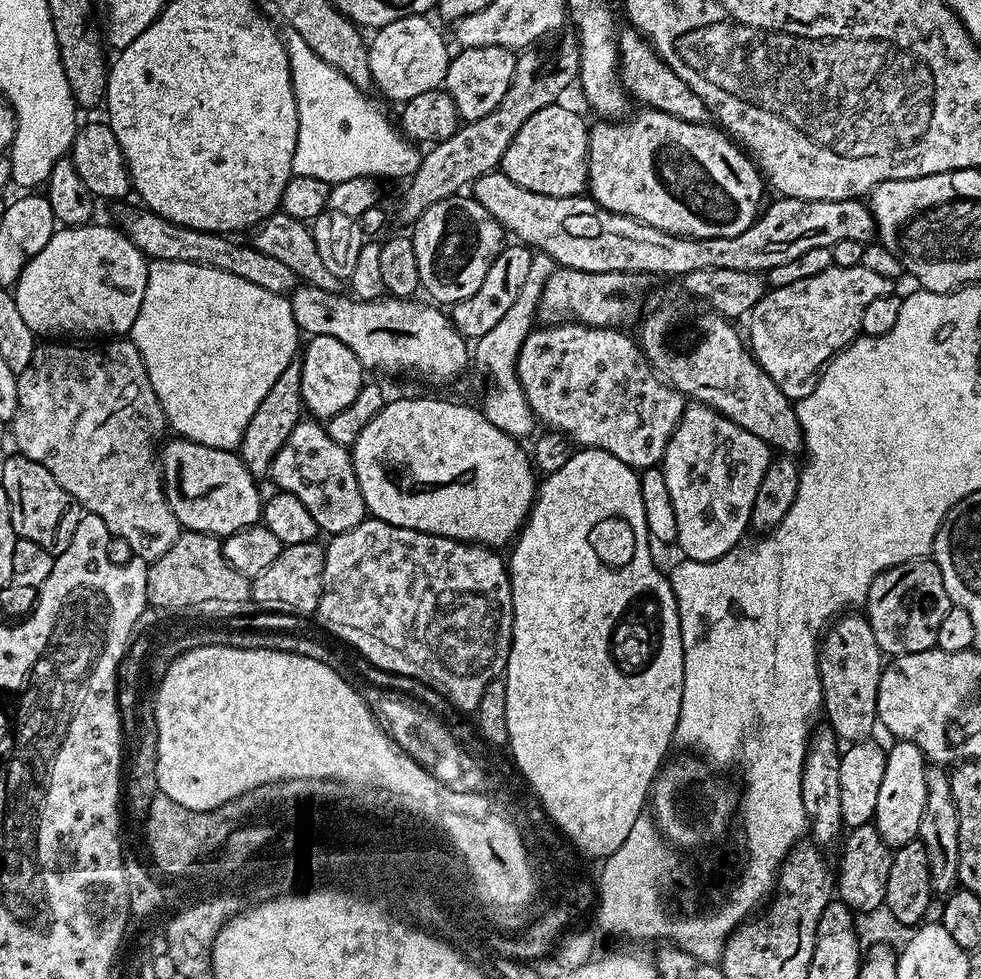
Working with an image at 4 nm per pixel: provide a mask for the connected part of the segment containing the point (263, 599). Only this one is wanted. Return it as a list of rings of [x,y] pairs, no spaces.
[[[316,540],[285,547],[273,564],[251,581],[251,603],[261,604],[268,612],[284,612],[289,608],[292,612],[315,613],[324,585],[324,549],[325,545]]]

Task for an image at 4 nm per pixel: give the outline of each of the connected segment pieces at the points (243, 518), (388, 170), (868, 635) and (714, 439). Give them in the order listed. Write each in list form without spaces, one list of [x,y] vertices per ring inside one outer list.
[[[183,438],[170,440],[159,449],[158,459],[164,477],[164,493],[181,529],[223,538],[261,519],[262,495],[256,489],[257,477],[250,474],[235,451],[202,446]]]
[[[289,31],[286,36],[288,46],[288,61],[292,71],[292,89],[296,95],[298,106],[298,142],[294,150],[294,162],[292,163],[293,173],[306,178],[318,178],[328,185],[338,182],[346,182],[346,178],[358,178],[359,176],[393,176],[394,179],[403,181],[410,178],[418,170],[421,149],[413,141],[405,138],[398,131],[397,125],[392,124],[384,117],[384,112],[374,105],[368,104],[364,97],[365,93],[346,78],[330,62],[326,62],[314,52],[302,39],[302,34]]]
[[[844,614],[839,617],[823,633],[822,639],[820,641],[820,655],[818,657],[820,662],[820,692],[824,696],[824,703],[822,705],[822,716],[825,720],[827,727],[832,729],[832,733],[835,734],[841,741],[844,742],[859,742],[862,740],[867,740],[873,735],[872,731],[877,731],[878,721],[876,719],[876,711],[878,710],[878,682],[880,681],[880,675],[884,673],[884,666],[886,663],[886,657],[883,652],[880,651],[878,642],[874,642],[874,630],[868,625],[867,615],[860,614],[860,616],[852,616],[856,614]]]
[[[689,403],[685,407],[682,418],[678,422],[678,426],[674,430],[674,434],[670,438],[670,442],[664,451],[664,459],[662,461],[662,471],[666,478],[666,490],[670,490],[670,502],[674,502],[674,519],[678,522],[678,534],[676,535],[675,547],[684,551],[683,555],[689,560],[697,560],[698,562],[710,562],[722,558],[732,548],[737,547],[745,539],[744,531],[750,528],[752,524],[752,507],[754,506],[754,498],[758,494],[758,486],[762,483],[762,474],[766,474],[766,470],[770,466],[770,462],[774,459],[773,449],[768,447],[766,442],[762,442],[762,438],[758,438],[754,434],[750,434],[750,430],[742,430],[742,426],[738,426],[730,418],[726,418],[721,412],[716,412],[710,406]]]

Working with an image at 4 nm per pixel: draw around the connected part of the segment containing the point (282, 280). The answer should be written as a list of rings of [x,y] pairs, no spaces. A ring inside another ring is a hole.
[[[120,202],[115,205],[116,220],[121,232],[138,250],[143,252],[149,261],[165,260],[166,262],[190,262],[198,266],[210,266],[214,270],[222,270],[226,274],[235,274],[237,278],[246,278],[246,282],[254,282],[254,286],[262,286],[262,290],[270,290],[283,296],[291,293],[298,281],[294,270],[283,262],[270,258],[270,254],[262,254],[251,242],[239,244],[239,239],[219,232],[194,230],[190,226],[182,226],[162,218],[149,208],[137,206],[135,203]]]

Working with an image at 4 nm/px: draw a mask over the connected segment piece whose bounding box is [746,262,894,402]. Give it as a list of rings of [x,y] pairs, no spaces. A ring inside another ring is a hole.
[[[859,262],[833,266],[822,270],[822,274],[814,274],[814,278],[802,278],[802,282],[793,282],[791,286],[782,286],[765,291],[764,297],[754,306],[747,317],[748,332],[746,340],[750,351],[756,357],[762,370],[774,378],[774,386],[786,394],[790,401],[806,398],[816,388],[818,373],[828,361],[847,348],[853,340],[861,335],[862,313],[866,306],[874,302],[874,298],[891,296],[894,292],[893,281],[882,278],[882,274],[874,274],[866,270]]]

